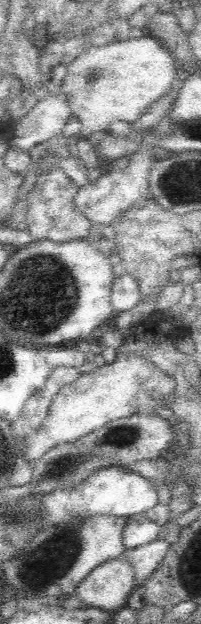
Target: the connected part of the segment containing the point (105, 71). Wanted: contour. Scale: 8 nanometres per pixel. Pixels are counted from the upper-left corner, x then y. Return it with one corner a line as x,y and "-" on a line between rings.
144,36
81,51
66,68
60,88
72,117
82,124
75,138
85,138
101,130
107,132
111,122
134,123
149,105
168,92
171,81
178,77
180,68
172,57
171,49

